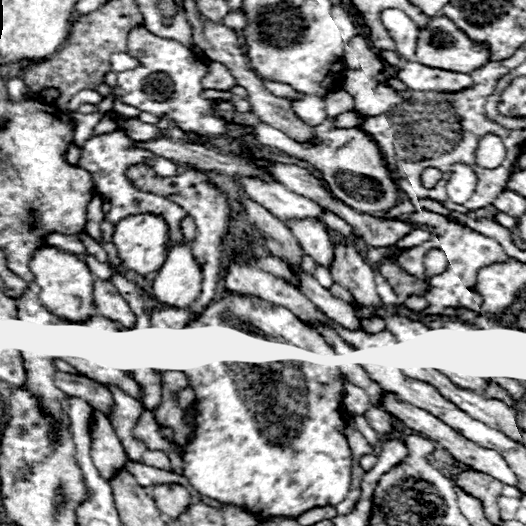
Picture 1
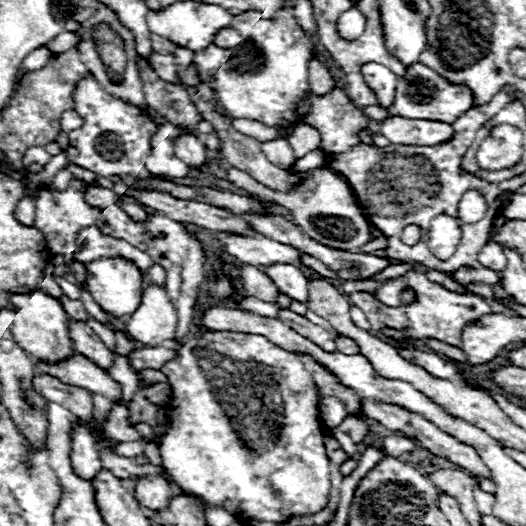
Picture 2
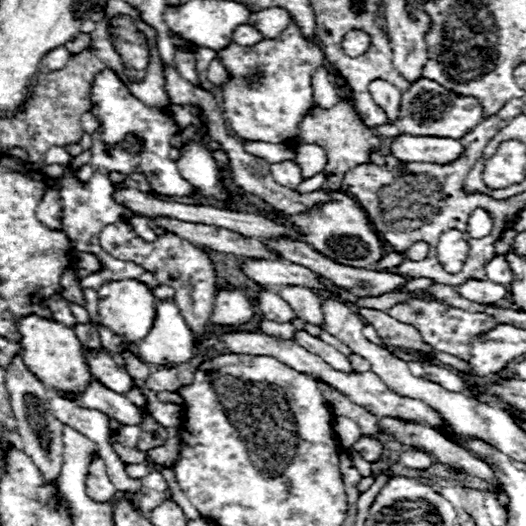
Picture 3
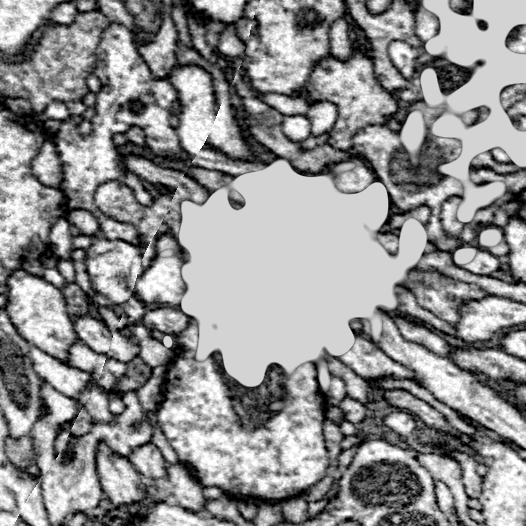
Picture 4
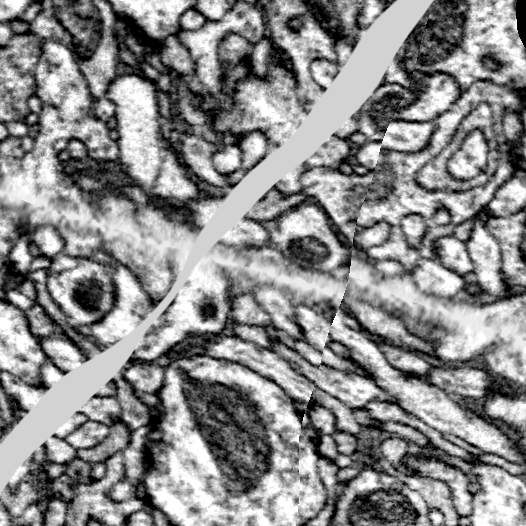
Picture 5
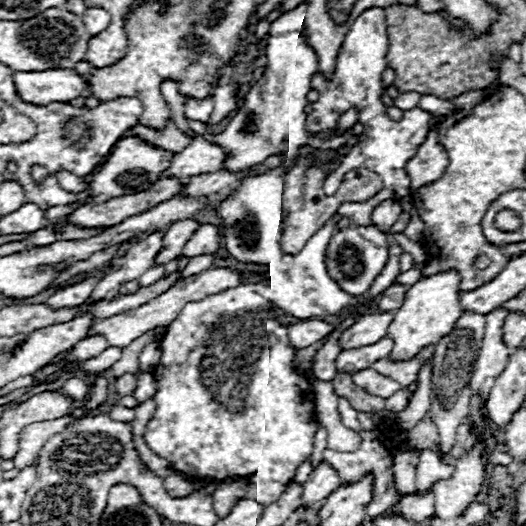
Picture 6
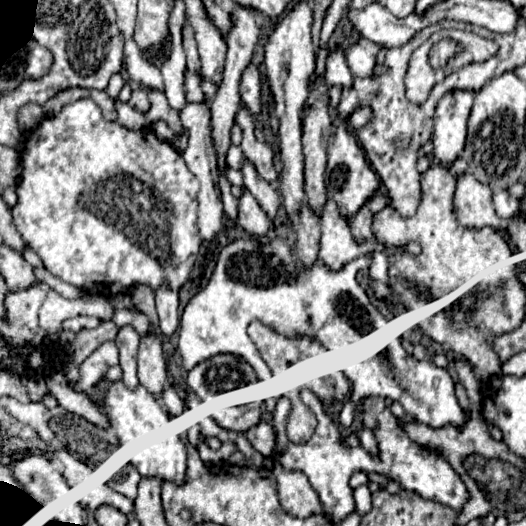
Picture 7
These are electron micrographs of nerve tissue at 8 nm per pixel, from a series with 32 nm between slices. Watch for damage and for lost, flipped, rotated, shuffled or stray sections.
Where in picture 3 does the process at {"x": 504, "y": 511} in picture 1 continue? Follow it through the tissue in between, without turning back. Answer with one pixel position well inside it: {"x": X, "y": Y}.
{"x": 498, "y": 513}

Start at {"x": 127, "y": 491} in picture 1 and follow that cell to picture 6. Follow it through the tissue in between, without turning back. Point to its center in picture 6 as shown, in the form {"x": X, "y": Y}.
{"x": 342, "y": 510}

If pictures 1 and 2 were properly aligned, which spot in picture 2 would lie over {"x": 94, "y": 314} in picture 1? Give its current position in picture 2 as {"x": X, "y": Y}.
{"x": 67, "y": 351}

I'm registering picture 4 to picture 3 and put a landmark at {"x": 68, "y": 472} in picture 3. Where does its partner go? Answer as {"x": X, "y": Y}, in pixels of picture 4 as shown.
{"x": 38, "y": 427}

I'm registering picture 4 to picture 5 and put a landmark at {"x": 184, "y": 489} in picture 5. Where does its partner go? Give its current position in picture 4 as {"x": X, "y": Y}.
{"x": 196, "y": 426}

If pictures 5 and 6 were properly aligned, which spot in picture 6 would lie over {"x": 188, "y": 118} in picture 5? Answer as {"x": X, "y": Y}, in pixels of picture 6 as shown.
{"x": 238, "y": 61}

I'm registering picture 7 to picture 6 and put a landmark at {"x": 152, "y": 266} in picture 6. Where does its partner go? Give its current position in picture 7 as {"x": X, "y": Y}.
{"x": 245, "y": 165}

